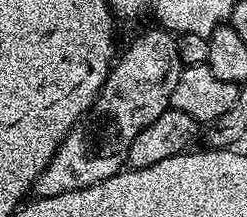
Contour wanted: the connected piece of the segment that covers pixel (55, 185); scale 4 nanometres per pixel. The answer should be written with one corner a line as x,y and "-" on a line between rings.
163,28
148,30
140,34
124,50
124,55
115,59
108,72
108,79
88,113
74,124
74,128
62,140
62,144
54,152
50,164
36,177
31,193
38,198
46,196
62,196
62,192
74,192
82,188
90,188
90,184
98,184
118,171
125,169
130,152
130,144
134,144
134,136
146,128
146,124
154,124
162,112
169,109
170,99
174,92
174,84
178,84
181,72
180,57
176,47
176,38

